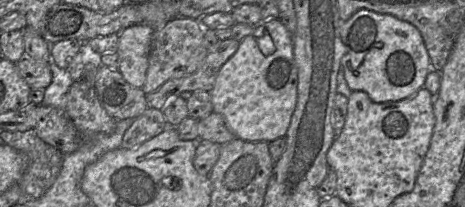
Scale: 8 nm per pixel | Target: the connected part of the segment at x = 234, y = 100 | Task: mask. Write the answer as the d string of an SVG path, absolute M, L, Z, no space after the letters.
M278 20L262 21L252 34L239 42L236 52L220 68L210 91L213 111L220 114L235 135L249 142L270 143L286 136L298 98L298 71L294 59L293 35Z

